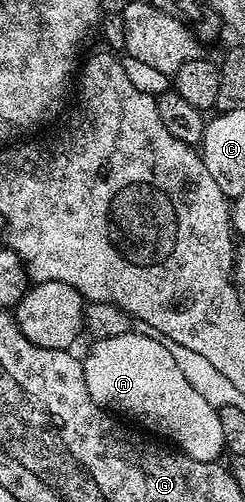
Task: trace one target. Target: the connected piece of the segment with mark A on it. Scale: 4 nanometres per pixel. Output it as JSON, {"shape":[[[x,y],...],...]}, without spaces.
{"shape":[[[131,332],[124,336],[99,338],[93,343],[94,347],[84,354],[82,367],[84,368],[84,380],[88,384],[88,392],[94,403],[106,407],[111,412],[117,412],[119,415],[127,414],[127,416],[122,415],[127,419],[135,418],[135,420],[130,420],[137,423],[139,427],[147,426],[147,428],[142,428],[149,431],[151,435],[173,444],[182,453],[192,456],[192,460],[219,461],[223,457],[221,454],[224,454],[226,450],[224,427],[220,424],[218,415],[219,407],[208,404],[208,400],[204,400],[204,396],[200,396],[200,392],[196,392],[196,388],[188,384],[186,371],[179,355],[161,337],[151,337]]]}

